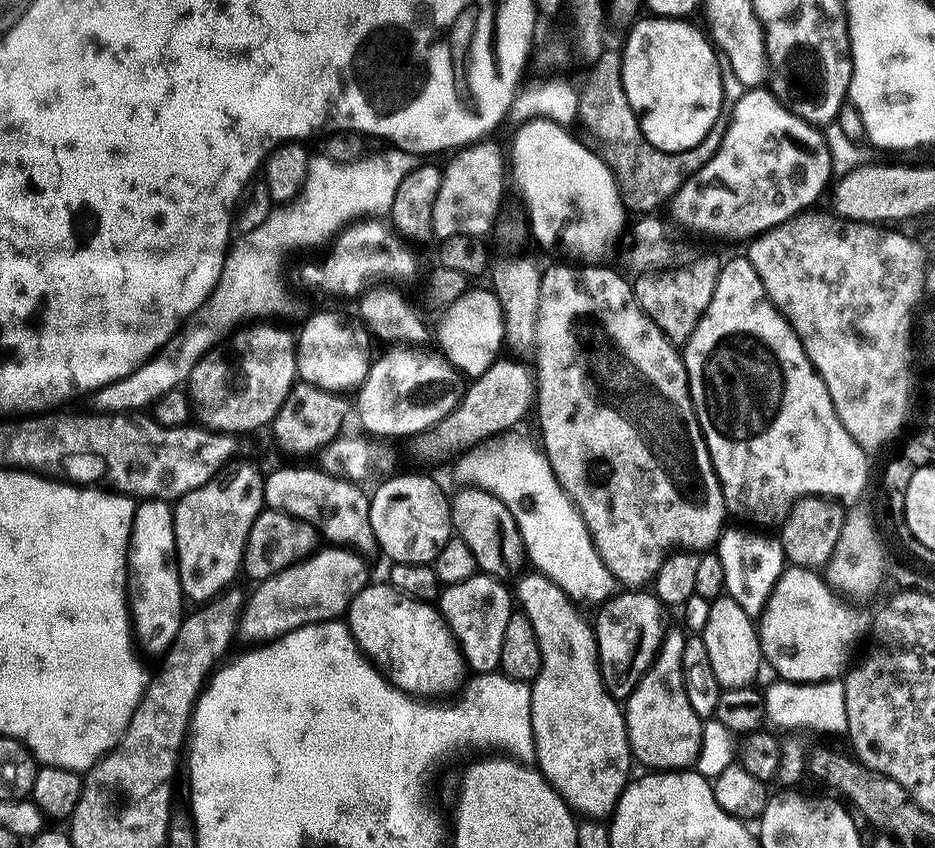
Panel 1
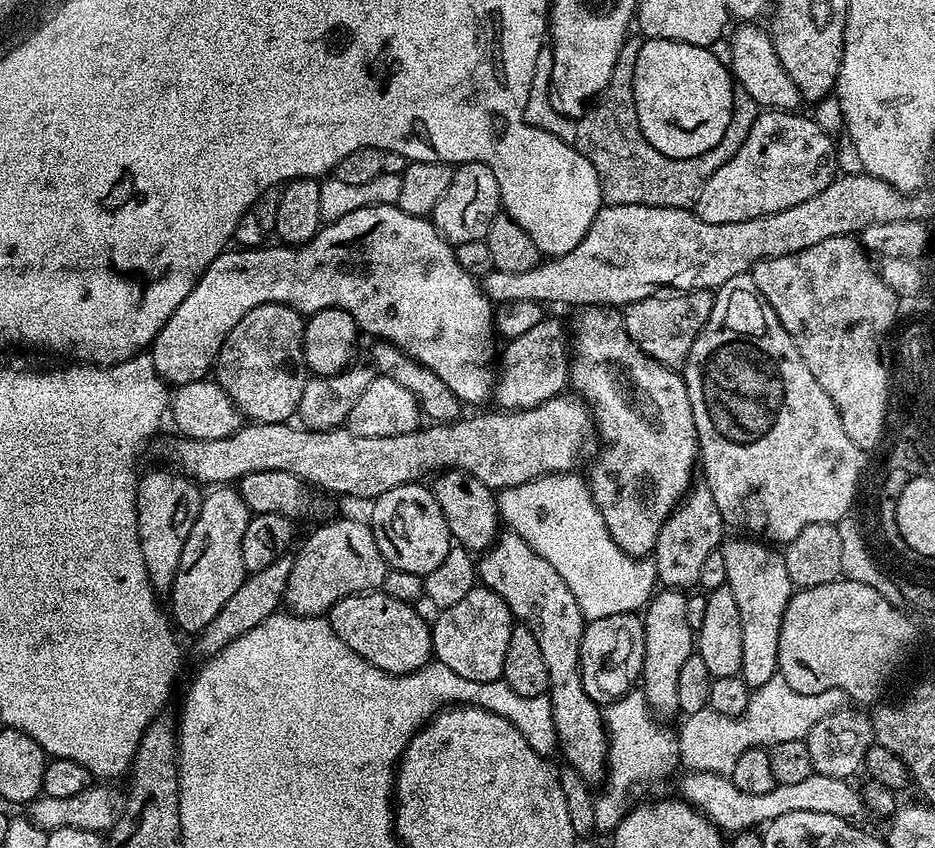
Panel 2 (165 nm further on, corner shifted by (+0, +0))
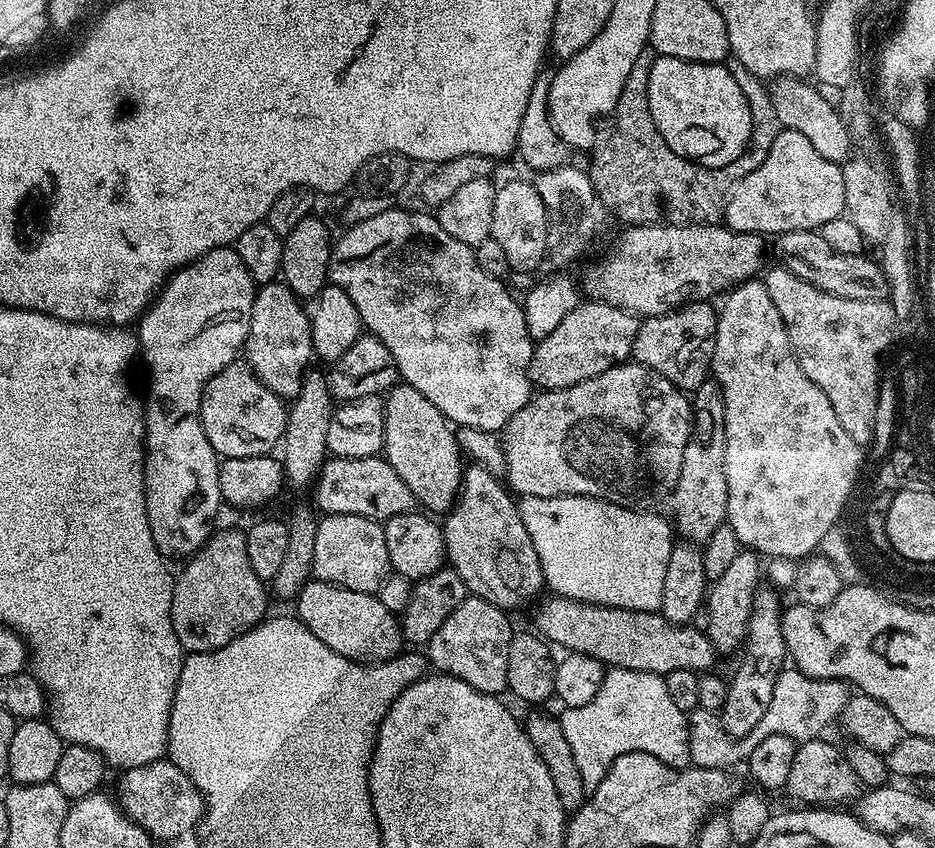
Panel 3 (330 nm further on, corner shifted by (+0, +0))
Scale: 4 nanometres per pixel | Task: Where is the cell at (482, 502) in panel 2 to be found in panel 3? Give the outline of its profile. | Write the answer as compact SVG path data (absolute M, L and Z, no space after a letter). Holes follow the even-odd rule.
M403 382L397 383L387 393L384 417L384 459L390 462L390 466L394 466L398 478L410 486L410 494L414 494L421 509L432 514L447 514L456 503L466 467L464 462L460 462L462 453L453 425L444 417L442 410L430 402L430 398L418 394L414 386Z

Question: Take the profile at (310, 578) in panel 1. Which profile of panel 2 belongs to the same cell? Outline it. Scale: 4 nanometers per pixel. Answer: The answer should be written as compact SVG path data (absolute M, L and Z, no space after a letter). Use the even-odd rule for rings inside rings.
M332 520L314 529L298 548L292 556L292 569L282 597L283 607L288 607L285 609L293 616L324 616L342 598L379 589L390 570L365 521L363 524L360 520Z

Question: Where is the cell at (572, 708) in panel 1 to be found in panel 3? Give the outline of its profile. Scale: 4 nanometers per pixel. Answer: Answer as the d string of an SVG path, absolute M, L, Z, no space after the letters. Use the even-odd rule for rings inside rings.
M465 467L456 503L443 517L442 527L447 563L466 582L471 595L513 610L535 601L541 595L539 592L545 591L542 562L534 542L530 542L530 534L526 534L526 526L522 526L517 501L497 476L485 468Z

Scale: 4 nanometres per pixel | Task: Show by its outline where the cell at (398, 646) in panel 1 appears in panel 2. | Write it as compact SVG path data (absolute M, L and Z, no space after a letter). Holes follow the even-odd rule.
M382 590L365 592L359 596L347 596L336 603L326 614L328 625L354 650L354 654L370 662L375 668L402 676L405 672L417 672L422 663L420 640L427 641L430 624L416 613L413 605L398 598L390 598Z

